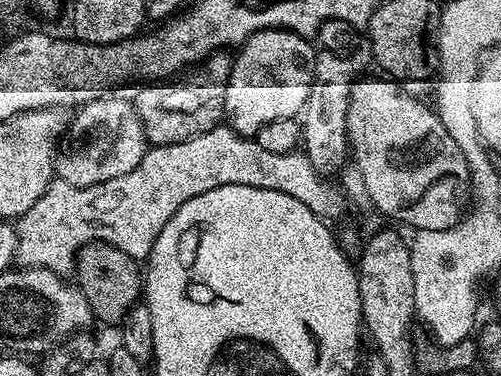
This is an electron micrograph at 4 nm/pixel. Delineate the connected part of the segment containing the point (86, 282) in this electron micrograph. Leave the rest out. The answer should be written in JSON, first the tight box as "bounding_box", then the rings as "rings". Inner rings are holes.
{"bounding_box":[75,242,143,324],"rings":[[[92,242],[77,253],[75,268],[76,286],[80,287],[87,305],[93,311],[94,320],[120,324],[143,295],[143,271],[138,260],[133,259],[123,249],[115,249],[106,243]]]}

